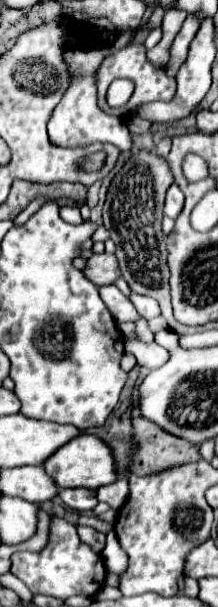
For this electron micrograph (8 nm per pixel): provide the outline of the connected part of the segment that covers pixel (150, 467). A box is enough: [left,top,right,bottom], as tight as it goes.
[131,414,201,474]

